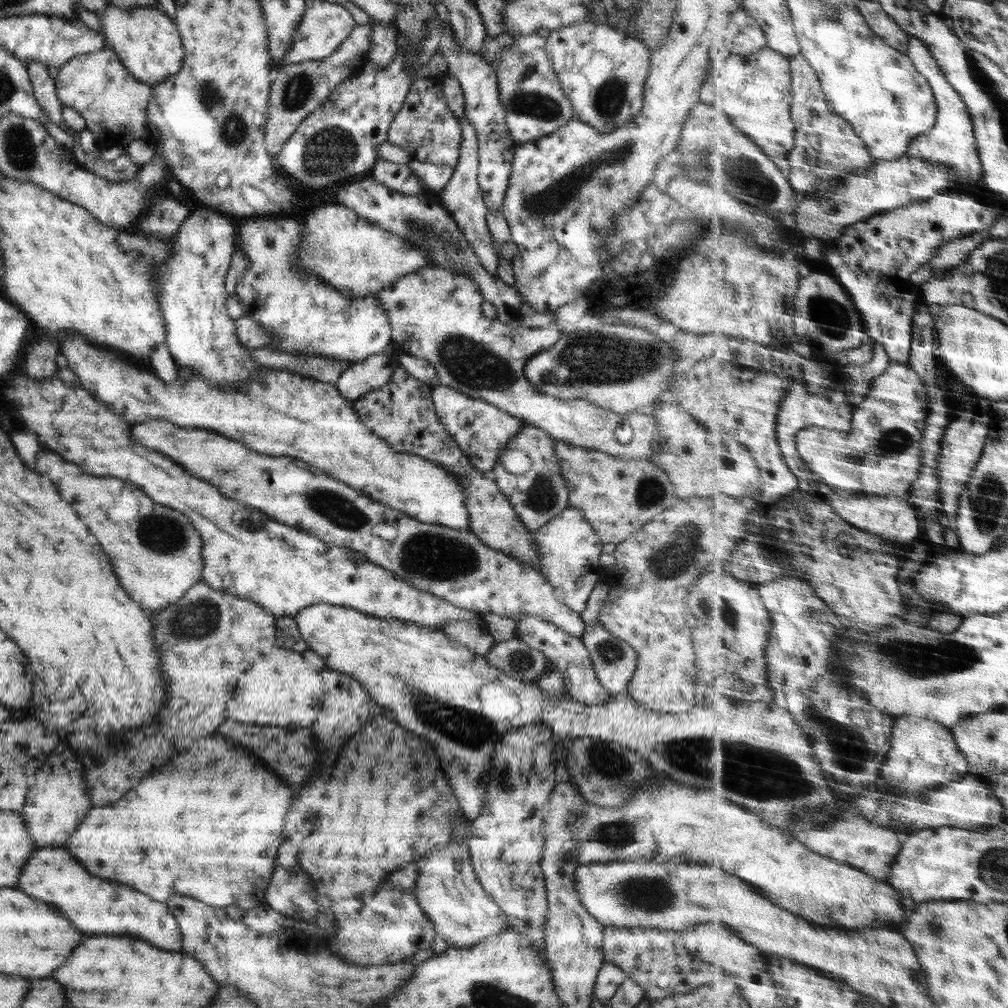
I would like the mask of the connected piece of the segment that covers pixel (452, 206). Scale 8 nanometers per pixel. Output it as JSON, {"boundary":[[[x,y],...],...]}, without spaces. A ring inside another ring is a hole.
{"boundary":[[[464,115],[461,118],[460,137],[461,140],[458,146],[456,165],[454,166],[447,184],[443,186],[443,189],[441,189],[440,192],[437,192],[440,197],[435,201],[441,204],[441,206],[451,215],[457,228],[460,229],[462,236],[470,245],[481,268],[484,268],[487,274],[496,276],[498,258],[495,252],[493,252],[491,236],[486,227],[485,220],[488,208],[485,206],[483,197],[481,197],[481,192],[479,192],[476,180],[478,165],[478,154],[476,153],[477,137],[475,136],[473,126],[467,122],[467,118],[465,118]]]}

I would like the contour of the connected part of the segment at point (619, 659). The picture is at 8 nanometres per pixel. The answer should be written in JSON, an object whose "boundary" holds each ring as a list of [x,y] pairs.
{"boundary":[[[601,581],[594,584],[587,602],[585,602],[584,609],[578,615],[584,621],[584,631],[581,635],[581,642],[587,649],[589,655],[589,662],[591,668],[595,673],[596,679],[600,685],[611,695],[616,695],[625,691],[631,675],[636,668],[636,654],[635,651],[623,640],[609,636],[608,632],[599,624],[595,623],[596,612],[600,610],[607,598],[608,587]]]}

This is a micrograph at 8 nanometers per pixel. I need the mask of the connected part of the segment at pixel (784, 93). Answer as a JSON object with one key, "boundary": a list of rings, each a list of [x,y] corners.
{"boundary":[[[768,47],[746,56],[714,56],[706,71],[706,101],[717,110],[723,106],[732,124],[755,141],[766,155],[786,158],[796,139],[791,115],[792,80],[790,58]]]}

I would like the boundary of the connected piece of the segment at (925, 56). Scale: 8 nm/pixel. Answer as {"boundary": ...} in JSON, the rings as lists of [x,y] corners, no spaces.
{"boundary":[[[910,37],[910,48],[908,51],[915,68],[932,86],[938,104],[937,124],[927,134],[918,135],[910,146],[907,154],[913,158],[924,158],[933,164],[944,164],[952,172],[958,174],[971,188],[983,188],[984,166],[980,159],[980,152],[977,148],[976,132],[973,129],[972,116],[969,114],[969,107],[965,104],[964,98],[949,84],[945,78],[941,66],[937,64],[935,56],[929,50],[929,45],[917,37]]]}

